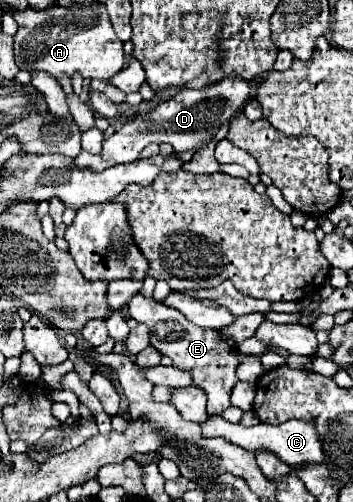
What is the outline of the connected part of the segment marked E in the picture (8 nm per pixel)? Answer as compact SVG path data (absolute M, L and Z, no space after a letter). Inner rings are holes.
M136 294L128 304L130 316L136 322L142 322L150 328L150 346L156 348L160 354L172 358L174 366L180 370L188 370L194 374L194 386L200 386L208 394L208 412L210 416L222 414L226 408L230 408L230 392L236 378L236 368L240 360L236 358L236 350L230 348L226 342L220 340L220 334L208 328L198 328L182 312L176 308L164 306L156 302L154 298L144 298L142 294Z

